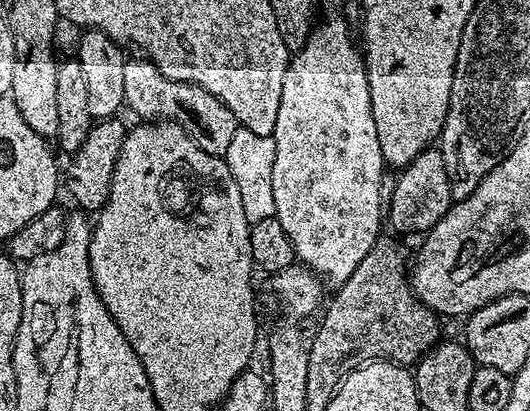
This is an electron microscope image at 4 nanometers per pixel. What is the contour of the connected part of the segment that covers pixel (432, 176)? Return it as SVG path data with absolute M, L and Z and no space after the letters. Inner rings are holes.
M428 147L401 172L391 197L387 199L387 221L396 230L396 234L425 233L442 219L453 204L450 178L443 162L440 148Z

